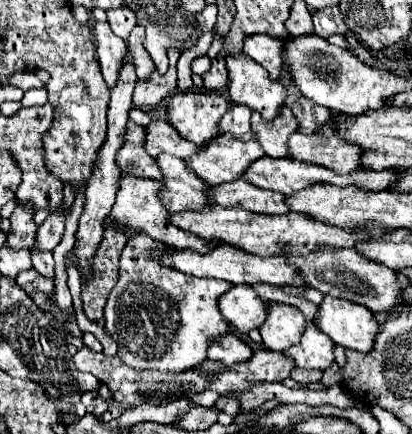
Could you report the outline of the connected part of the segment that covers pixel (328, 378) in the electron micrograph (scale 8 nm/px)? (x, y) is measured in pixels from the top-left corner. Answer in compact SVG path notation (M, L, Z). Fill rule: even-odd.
M335 361L331 363L331 367L329 367L329 369L325 369L325 371L323 371L323 379L321 379L321 383L323 383L325 387L331 387L331 385L339 385L339 383L341 383L339 365L337 365Z

